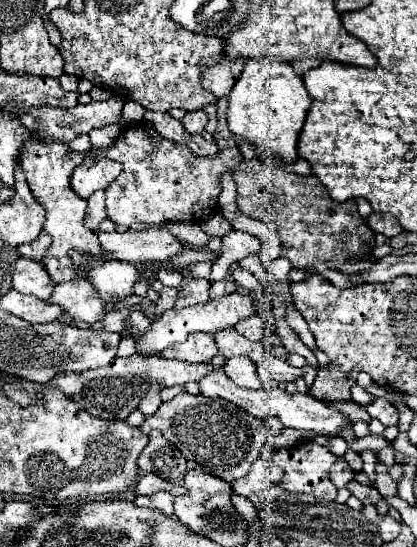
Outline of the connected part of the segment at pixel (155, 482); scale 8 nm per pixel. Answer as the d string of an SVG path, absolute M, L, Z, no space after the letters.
M152 473L138 475L138 477L136 477L136 487L134 487L134 491L136 491L136 495L152 495L152 493L156 493L156 491L166 491L166 493L172 493L174 497L186 493L182 481L176 481L176 485L174 485L174 483L166 481L166 479L160 479L160 477L152 475Z

